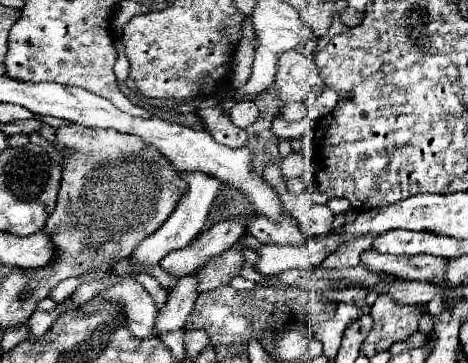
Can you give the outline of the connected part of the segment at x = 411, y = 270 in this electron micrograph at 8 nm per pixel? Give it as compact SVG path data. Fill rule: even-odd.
M366 250L362 254L362 262L368 262L372 270L384 270L386 274L394 274L404 280L424 280L424 282L442 278L448 266L448 258L440 256L418 254L412 258L392 258L392 256L382 256L376 250Z

